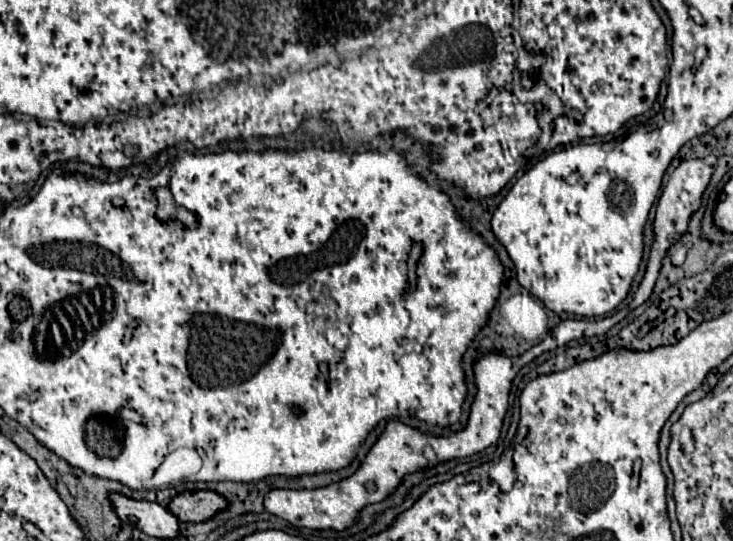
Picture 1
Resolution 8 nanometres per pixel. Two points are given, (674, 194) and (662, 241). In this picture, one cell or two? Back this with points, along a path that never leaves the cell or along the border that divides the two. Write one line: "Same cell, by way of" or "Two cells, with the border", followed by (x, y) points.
Same cell, by way of (661, 240)

